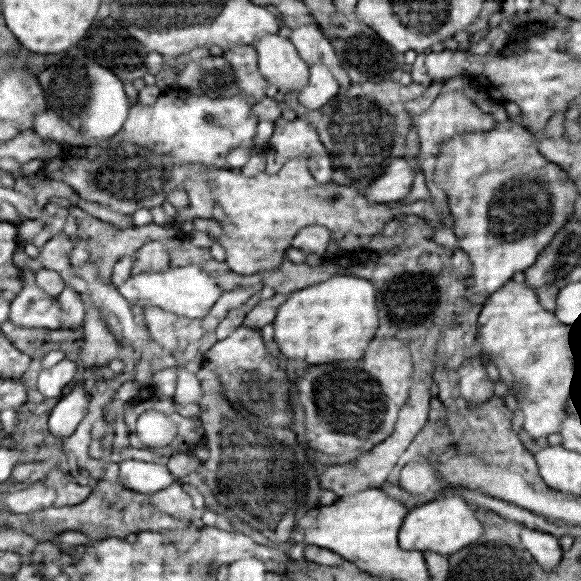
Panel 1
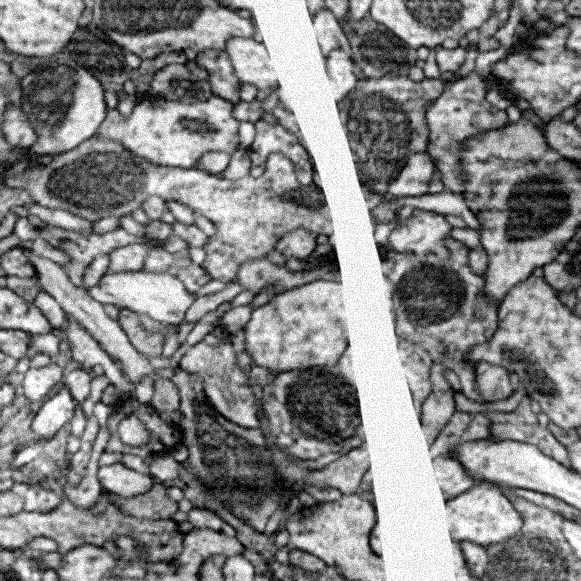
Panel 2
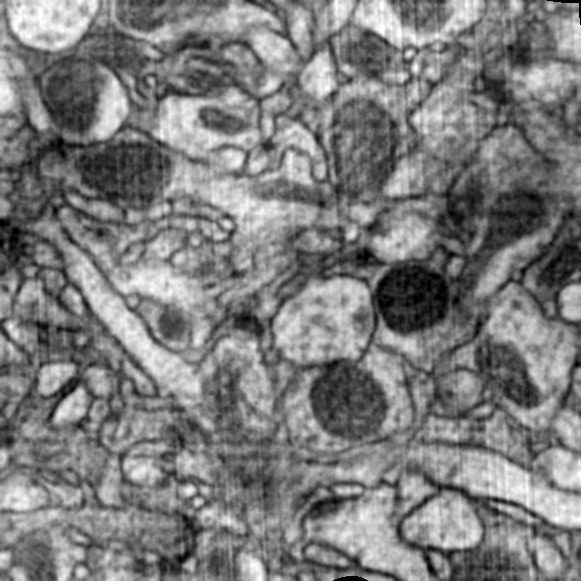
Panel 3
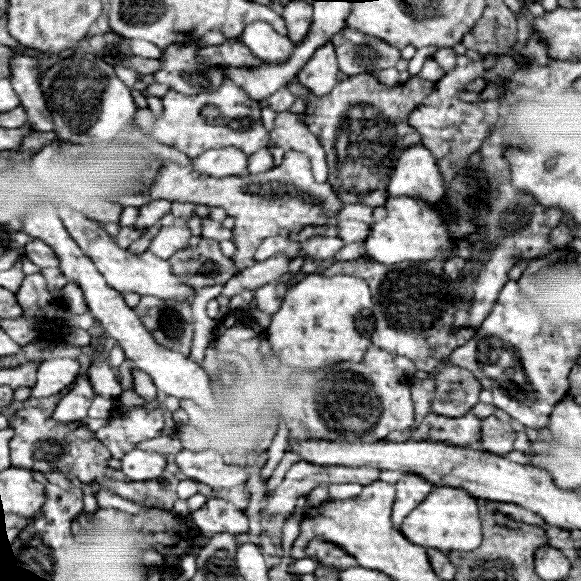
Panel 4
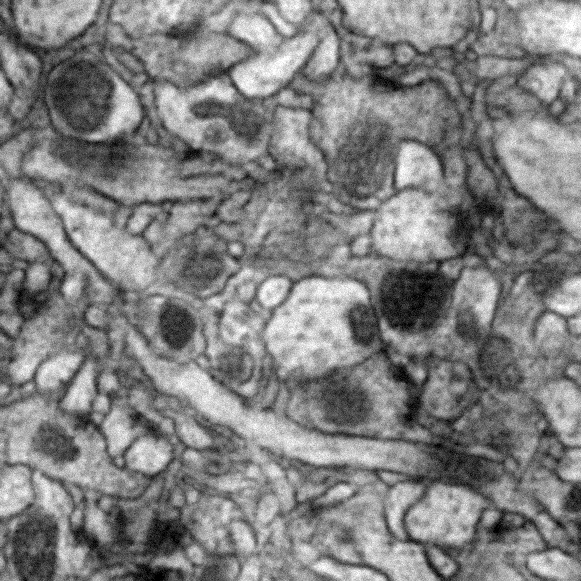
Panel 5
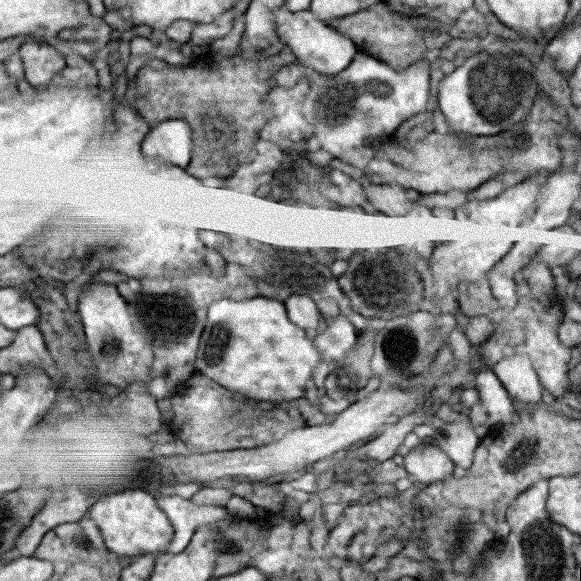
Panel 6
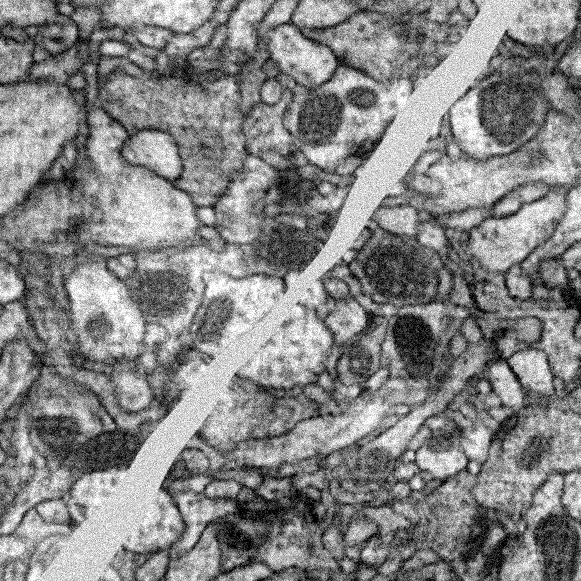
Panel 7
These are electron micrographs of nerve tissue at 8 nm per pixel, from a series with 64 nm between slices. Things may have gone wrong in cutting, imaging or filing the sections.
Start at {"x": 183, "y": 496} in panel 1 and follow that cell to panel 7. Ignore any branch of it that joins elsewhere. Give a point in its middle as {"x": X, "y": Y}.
{"x": 539, "y": 440}

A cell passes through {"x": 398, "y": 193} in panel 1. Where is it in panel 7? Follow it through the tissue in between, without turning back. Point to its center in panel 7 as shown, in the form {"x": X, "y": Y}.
{"x": 154, "y": 150}

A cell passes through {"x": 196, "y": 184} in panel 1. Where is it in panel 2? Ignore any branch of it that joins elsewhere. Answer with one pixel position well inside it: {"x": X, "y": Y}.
{"x": 183, "y": 214}

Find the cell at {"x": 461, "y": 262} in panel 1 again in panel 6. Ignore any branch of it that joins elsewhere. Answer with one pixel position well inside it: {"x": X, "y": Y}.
{"x": 128, "y": 288}

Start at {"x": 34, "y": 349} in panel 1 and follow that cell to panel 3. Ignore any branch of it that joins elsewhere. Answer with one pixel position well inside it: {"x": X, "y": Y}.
{"x": 25, "y": 333}

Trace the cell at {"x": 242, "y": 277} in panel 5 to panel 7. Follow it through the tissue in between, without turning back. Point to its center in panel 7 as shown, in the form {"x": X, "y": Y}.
{"x": 272, "y": 249}

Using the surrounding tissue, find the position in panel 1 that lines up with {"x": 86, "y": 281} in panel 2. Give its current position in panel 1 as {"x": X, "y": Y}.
{"x": 115, "y": 274}

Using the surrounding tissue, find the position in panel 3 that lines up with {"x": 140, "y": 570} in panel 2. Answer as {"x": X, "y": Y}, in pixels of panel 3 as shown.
{"x": 158, "y": 566}

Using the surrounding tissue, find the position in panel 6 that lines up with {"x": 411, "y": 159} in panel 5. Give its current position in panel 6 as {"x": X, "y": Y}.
{"x": 172, "y": 139}

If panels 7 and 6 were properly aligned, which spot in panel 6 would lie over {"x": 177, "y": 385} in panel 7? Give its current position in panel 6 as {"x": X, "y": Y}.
{"x": 186, "y": 410}

